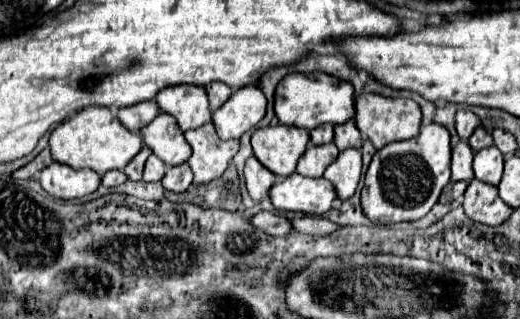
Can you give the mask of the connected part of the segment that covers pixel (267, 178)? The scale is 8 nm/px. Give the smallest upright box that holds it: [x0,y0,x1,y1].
[245,156,277,202]

